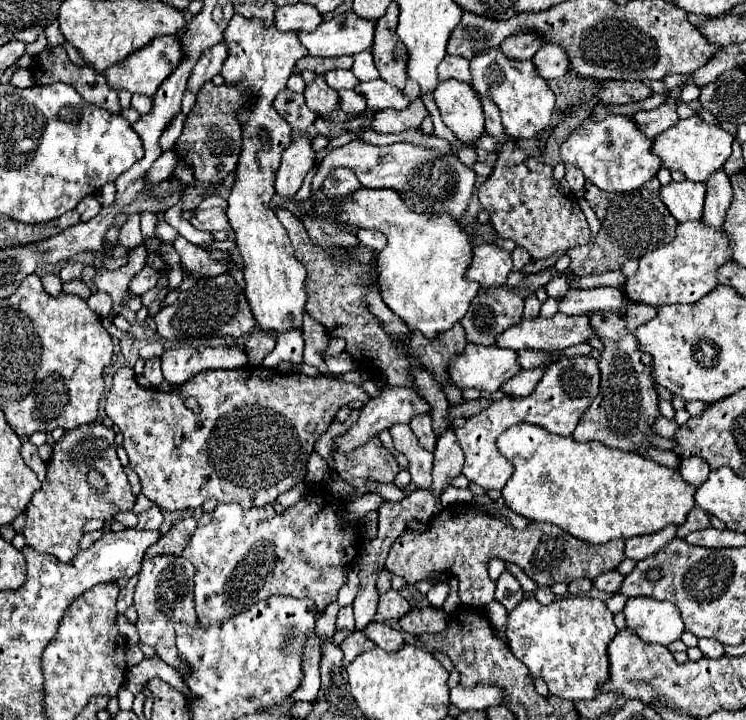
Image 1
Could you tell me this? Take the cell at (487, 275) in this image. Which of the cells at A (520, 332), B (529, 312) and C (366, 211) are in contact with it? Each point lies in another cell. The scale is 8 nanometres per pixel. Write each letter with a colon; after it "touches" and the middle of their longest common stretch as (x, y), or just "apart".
A: apart
B: apart
C: touches (466, 270)

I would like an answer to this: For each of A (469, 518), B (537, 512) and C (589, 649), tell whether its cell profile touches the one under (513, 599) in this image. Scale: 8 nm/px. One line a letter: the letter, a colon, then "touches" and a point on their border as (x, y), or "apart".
A: touches (495, 589)
B: apart
C: touches (516, 605)

